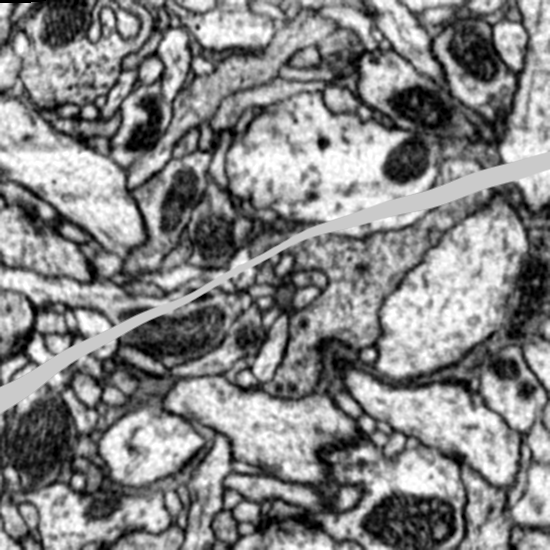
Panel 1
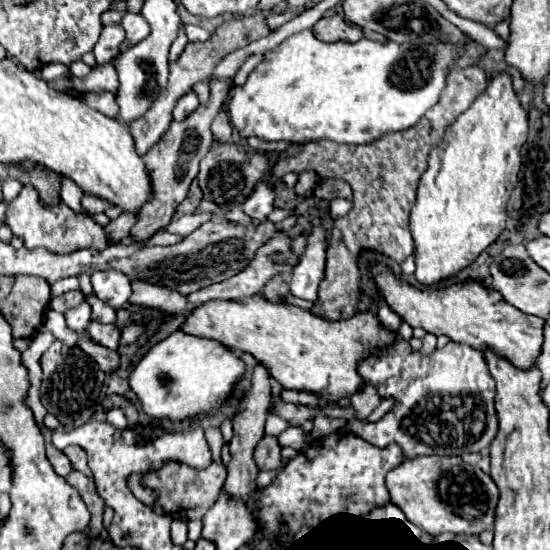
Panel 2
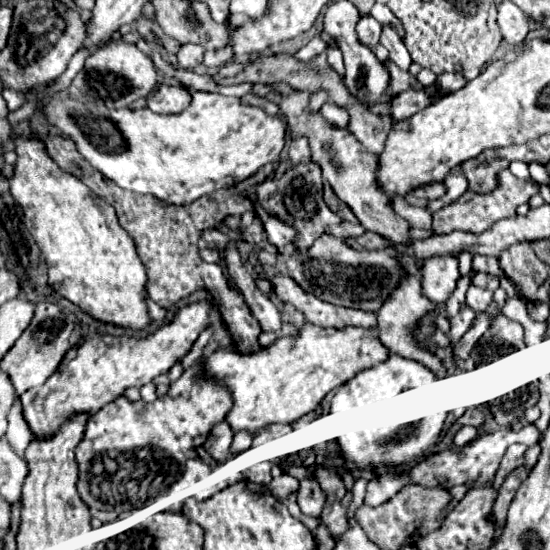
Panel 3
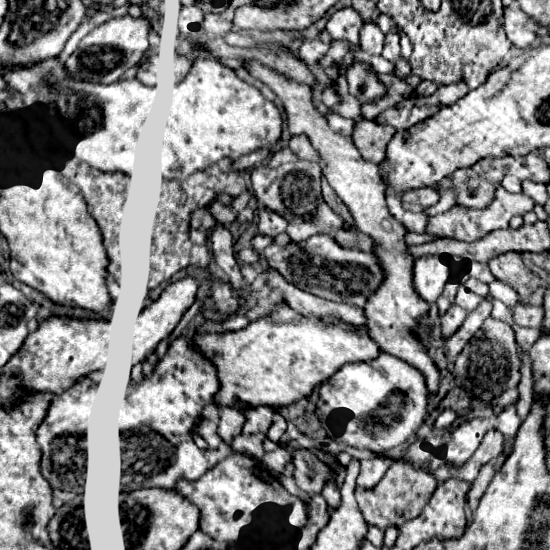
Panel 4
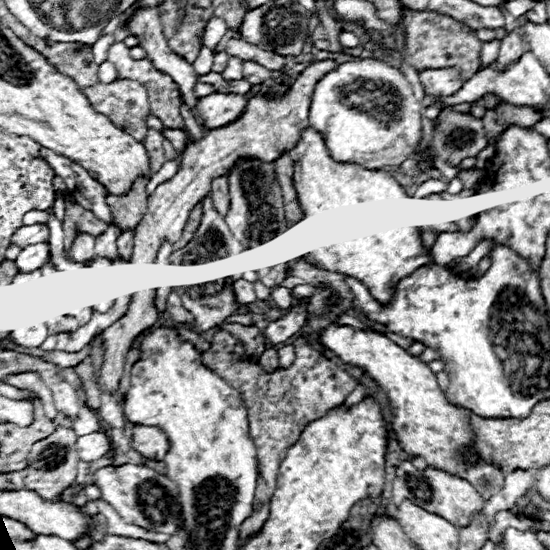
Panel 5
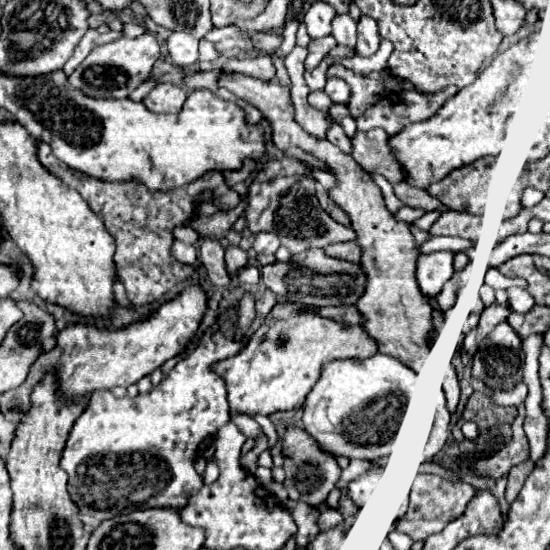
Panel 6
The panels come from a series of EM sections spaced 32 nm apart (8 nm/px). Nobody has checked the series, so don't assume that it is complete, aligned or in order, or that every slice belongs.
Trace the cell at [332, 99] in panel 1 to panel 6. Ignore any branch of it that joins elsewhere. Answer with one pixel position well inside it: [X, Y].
[167, 99]

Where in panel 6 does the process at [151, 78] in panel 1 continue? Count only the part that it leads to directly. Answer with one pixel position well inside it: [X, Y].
[344, 30]

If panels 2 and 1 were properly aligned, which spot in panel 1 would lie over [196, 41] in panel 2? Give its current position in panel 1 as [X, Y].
[204, 77]

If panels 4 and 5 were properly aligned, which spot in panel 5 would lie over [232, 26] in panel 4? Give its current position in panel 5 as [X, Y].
[80, 410]

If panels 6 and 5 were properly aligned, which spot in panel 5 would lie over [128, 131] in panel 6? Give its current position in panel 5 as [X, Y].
[198, 458]

